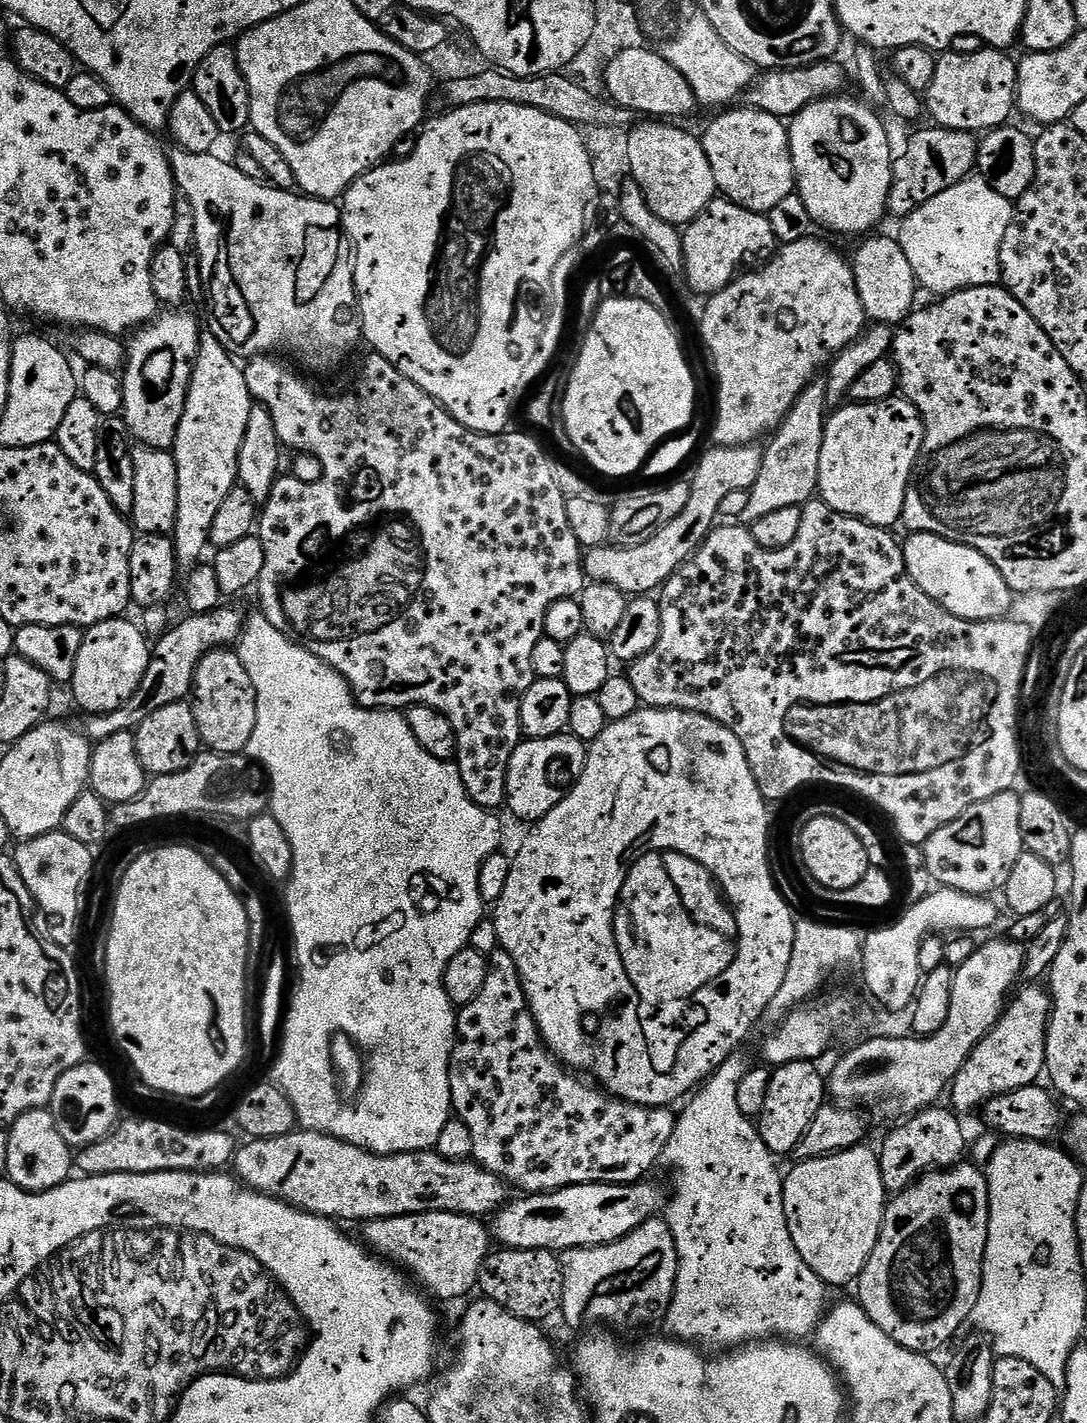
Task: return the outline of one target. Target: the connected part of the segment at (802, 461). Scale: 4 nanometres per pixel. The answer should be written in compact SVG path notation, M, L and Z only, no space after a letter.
M827 383L809 384L808 389L794 402L780 427L767 441L769 444L764 448L758 478L750 490L750 506L746 506L742 517L745 525L751 526L765 514L774 514L774 510L786 510L786 506L799 508L817 495L820 486L818 466L822 462L824 426L829 415Z

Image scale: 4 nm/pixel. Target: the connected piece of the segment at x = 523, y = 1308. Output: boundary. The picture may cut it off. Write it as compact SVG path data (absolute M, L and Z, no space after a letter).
M505 1248L489 1251L480 1261L478 1292L483 1299L498 1302L510 1314L523 1320L544 1322L547 1316L561 1311L564 1302L564 1279L560 1257L545 1248Z

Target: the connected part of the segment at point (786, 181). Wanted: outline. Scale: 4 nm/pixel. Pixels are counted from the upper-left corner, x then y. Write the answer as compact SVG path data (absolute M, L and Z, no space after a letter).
M736 107L721 111L717 120L709 122L702 135L706 158L710 158L710 170L714 170L714 182L723 199L732 200L751 212L766 214L782 198L796 192L788 128L779 116L759 112L757 108Z

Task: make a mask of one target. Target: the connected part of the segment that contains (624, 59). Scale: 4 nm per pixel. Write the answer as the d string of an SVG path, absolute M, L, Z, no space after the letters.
M648 46L622 50L617 57L609 61L604 71L606 96L617 108L628 108L634 114L644 118L676 118L672 116L688 116L698 108L694 90L690 90L690 82L666 62L659 52L651 52Z

